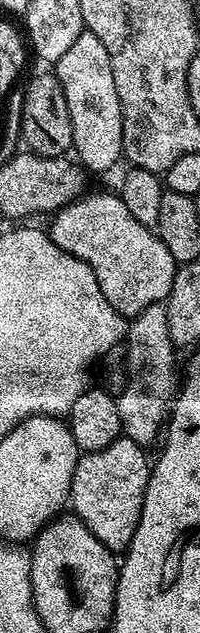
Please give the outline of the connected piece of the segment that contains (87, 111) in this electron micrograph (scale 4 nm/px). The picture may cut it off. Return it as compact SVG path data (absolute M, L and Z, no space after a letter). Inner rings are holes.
M83 29L80 37L68 48L68 53L53 64L52 73L64 89L68 117L72 121L72 148L77 162L87 172L110 171L117 165L122 153L122 114L112 81L112 61L100 37ZM78 154L78 155L77 155Z

